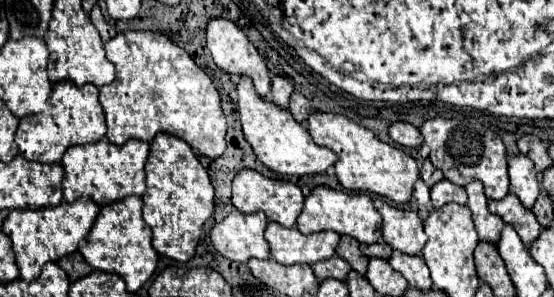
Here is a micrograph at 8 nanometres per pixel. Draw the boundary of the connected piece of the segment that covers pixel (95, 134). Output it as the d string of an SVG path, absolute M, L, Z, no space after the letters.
M60 81L54 83L52 95L48 99L48 111L20 119L16 131L16 145L20 153L30 161L58 163L68 147L80 143L96 143L104 137L104 133L106 121L102 105L98 101L98 87L92 83L78 87L72 81Z

